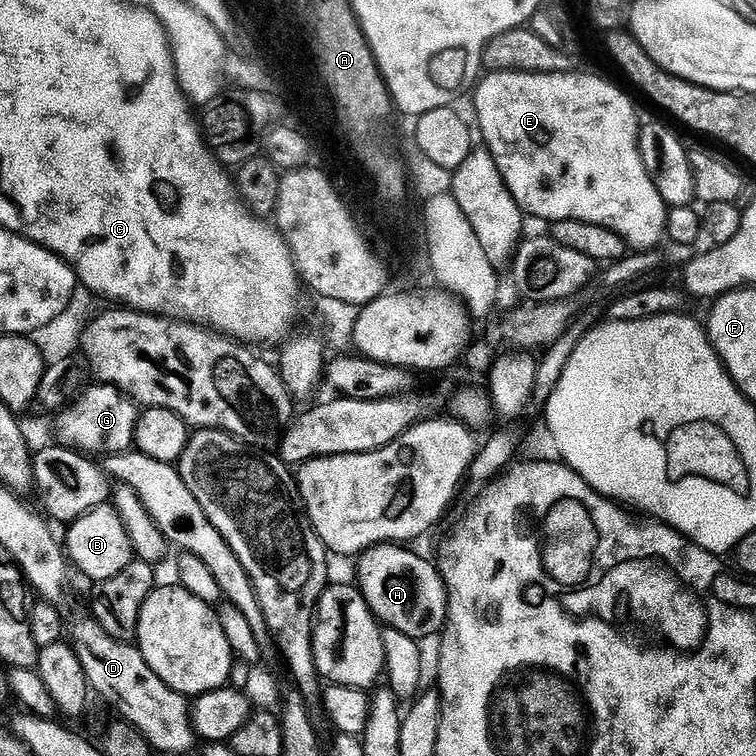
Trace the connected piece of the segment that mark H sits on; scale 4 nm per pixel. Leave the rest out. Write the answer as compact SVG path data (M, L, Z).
M376 544L372 548L365 548L358 557L360 565L356 568L356 576L360 593L364 595L364 601L370 606L381 625L394 628L414 638L417 642L424 642L427 636L432 636L444 626L448 617L448 587L444 584L435 563L423 560L416 552L411 552L411 547L398 544Z

